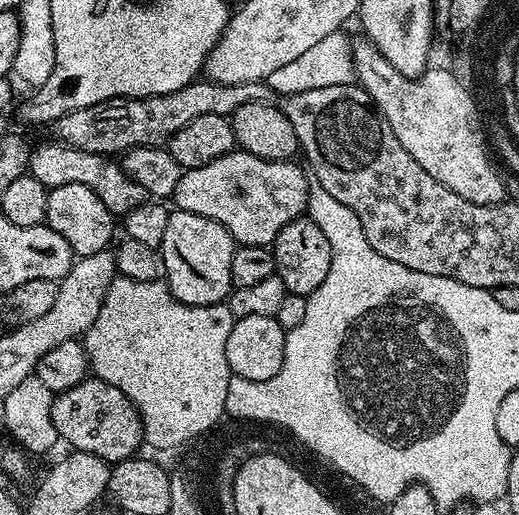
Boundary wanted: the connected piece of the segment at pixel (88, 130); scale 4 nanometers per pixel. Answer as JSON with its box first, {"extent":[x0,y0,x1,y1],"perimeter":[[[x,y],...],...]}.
{"extent":[54,79,270,155],"perimeter":[[[197,79],[186,87],[174,91],[170,95],[161,97],[115,97],[106,99],[102,103],[94,103],[94,107],[82,107],[78,111],[70,111],[65,117],[60,117],[54,122],[55,136],[63,144],[74,147],[78,151],[90,151],[105,155],[123,155],[129,149],[138,147],[163,146],[175,133],[182,131],[190,119],[198,119],[198,115],[222,115],[228,117],[242,103],[263,101],[269,96],[270,90],[264,83],[246,83],[245,85],[223,85],[217,81]]]}

